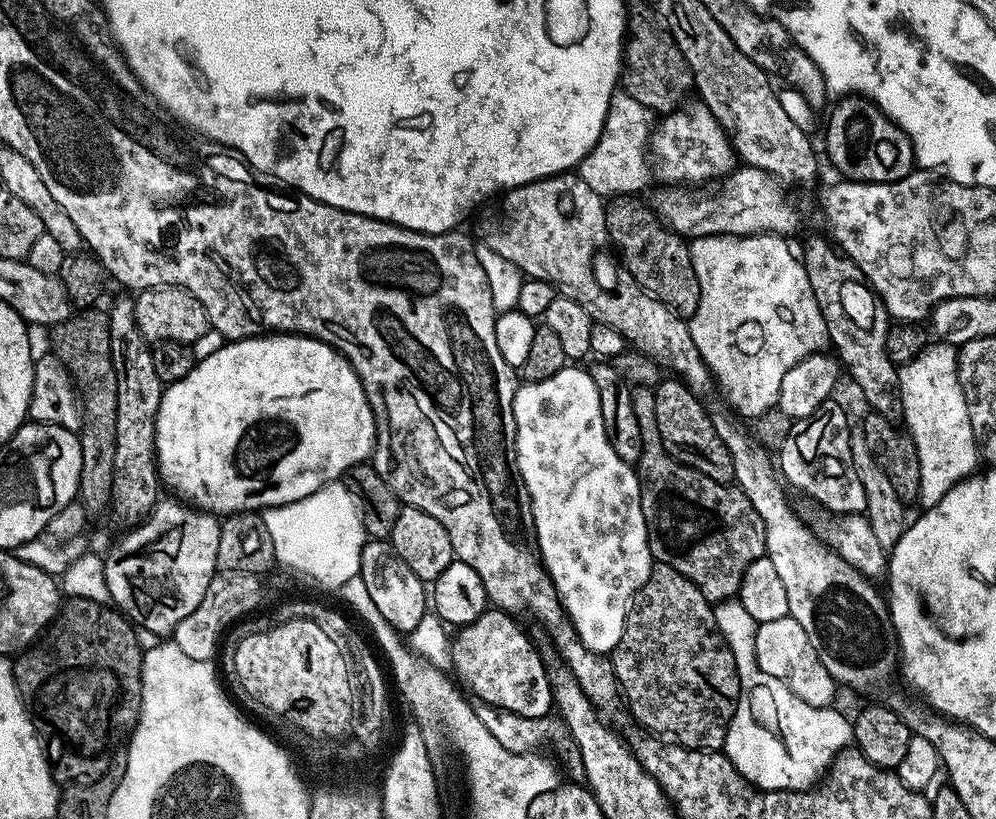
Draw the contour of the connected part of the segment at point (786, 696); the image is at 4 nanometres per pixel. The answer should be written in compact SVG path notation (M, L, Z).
M741 615L740 624L724 624L722 631L727 637L728 647L732 649L732 657L736 663L736 673L740 679L740 701L731 724L728 725L728 735L724 738L723 751L731 760L737 772L749 781L757 780L764 790L792 790L799 780L804 780L824 759L827 761L837 747L836 736L848 736L850 732L849 717L835 712L835 707L815 708L810 702L802 702L802 698L794 695L778 678L766 674L756 661L756 629L754 618Z

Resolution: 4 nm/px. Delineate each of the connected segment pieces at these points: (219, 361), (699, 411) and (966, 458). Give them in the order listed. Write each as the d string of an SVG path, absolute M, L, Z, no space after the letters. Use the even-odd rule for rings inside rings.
M264 334L257 340L245 338L225 343L214 354L197 359L196 366L178 382L167 385L164 397L158 406L156 419L156 462L158 475L165 485L177 492L181 501L195 506L199 511L209 514L231 514L233 512L256 512L277 508L295 500L314 494L321 484L339 481L355 464L365 463L372 452L372 443L376 440L376 416L368 405L368 396L364 393L366 384L357 376L356 369L333 345L317 340L315 336L299 334Z
M661 379L654 388L656 393L654 414L658 418L658 434L666 450L680 464L698 470L700 476L710 478L719 484L731 485L736 478L734 458L730 450L726 450L722 438L718 438L714 420L708 417L707 412L700 405L701 397L693 392L683 380L671 379L664 381Z
M932 344L929 348L924 346L904 363L898 368L898 407L903 423L908 423L906 431L918 450L919 503L931 506L955 484L977 471L978 445L960 385L957 349L948 344Z

